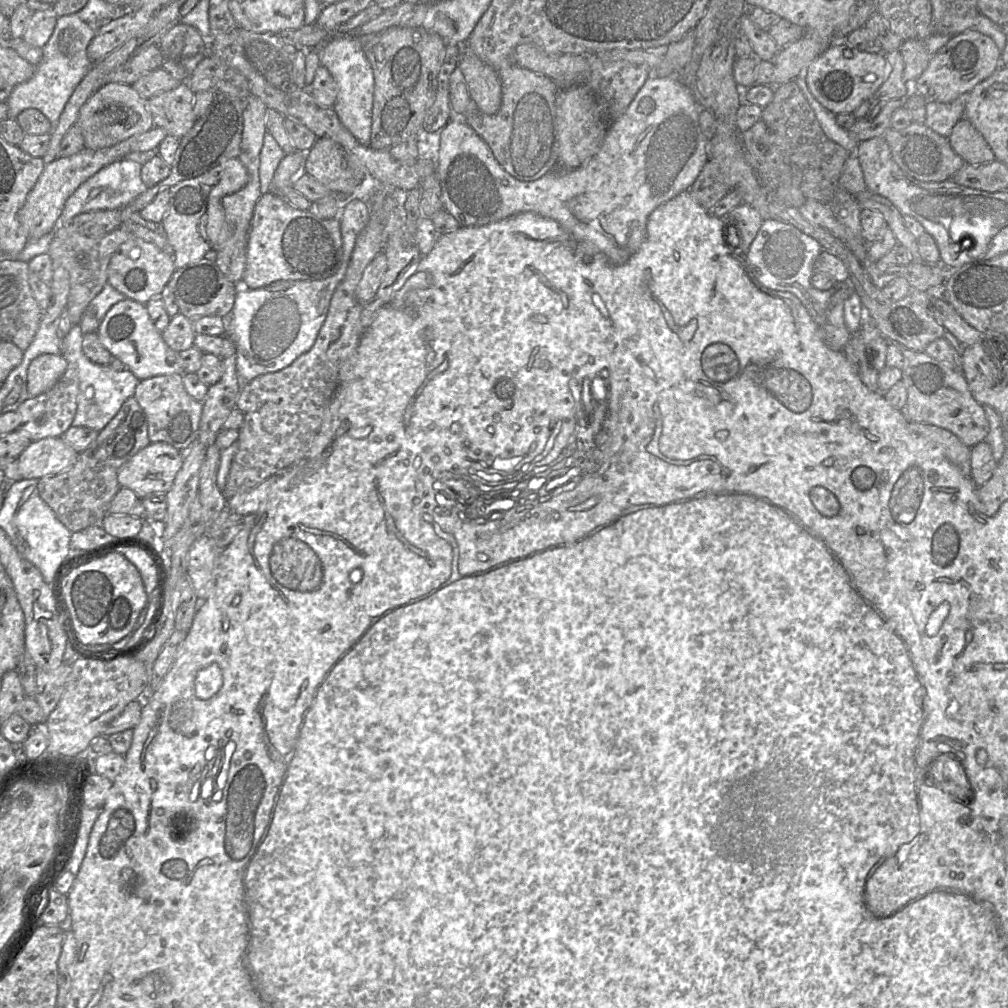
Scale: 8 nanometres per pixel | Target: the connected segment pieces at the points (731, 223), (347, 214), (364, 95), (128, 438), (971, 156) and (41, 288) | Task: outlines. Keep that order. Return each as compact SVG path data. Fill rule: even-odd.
M741 203L721 217L721 220L725 227L727 226L725 242L731 242L736 236L740 242L742 254L746 254L763 223L760 214L746 203Z
M352 198L340 212L338 219L340 221L343 251L341 262L332 275L313 281L280 280L258 289L249 289L244 287L243 284L235 285L237 292L233 309L226 318L225 335L231 339L236 348L236 371L240 379L240 389L242 385L260 375L286 368L300 355L312 348L327 316L332 295L345 276L357 236L367 225L369 218L369 204L366 200L359 198Z
M339 34L318 49L320 64L325 66L338 84L333 109L341 123L363 145L370 146L374 75L364 54L359 34Z
M134 396L129 397L110 422L99 431L96 439L78 453L76 461L68 469L38 480L39 496L71 533L101 525L110 502L121 488L118 482L119 469L150 443L145 413Z
M965 118L954 125L948 141L966 164L979 165L996 160L984 137Z
M40 254L28 263L28 282L33 296L42 310L49 304L51 281L53 277L53 261L50 256Z

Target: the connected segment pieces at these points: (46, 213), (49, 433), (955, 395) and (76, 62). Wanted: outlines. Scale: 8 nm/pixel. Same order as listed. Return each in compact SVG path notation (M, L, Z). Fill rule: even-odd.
M154 126L151 130L130 137L114 146L99 150L84 148L72 156L58 157L54 161L45 164L44 170L29 192L18 215L20 224L28 236L28 240L39 239L53 230L67 199L84 181L105 166L123 159L133 152L156 150L166 136L167 134L162 128Z
M68 363L68 367L59 381L48 391L30 397L17 409L21 422L16 430L27 436L32 442L47 437L62 437L72 426L79 394L79 377L75 364Z
M899 343L894 344L904 356L902 380L907 387L907 401L902 412L906 419L909 422L925 423L946 429L970 449L982 442L990 430L989 422L983 405L972 396L963 373L935 360L925 352L912 351Z
M77 13L57 17L53 33L42 47L42 59L35 66L34 75L29 80L18 84L5 101L9 119L16 119L26 109L37 109L47 117L52 129L56 127L73 91L92 65L87 56L87 47L98 27L82 21Z

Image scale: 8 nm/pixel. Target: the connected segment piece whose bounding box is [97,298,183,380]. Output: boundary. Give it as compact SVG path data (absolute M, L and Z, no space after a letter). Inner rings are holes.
M130 298L119 301L100 322L97 334L111 355L119 358L139 380L169 374L183 375L179 352L165 343L162 333L151 321L145 304Z

